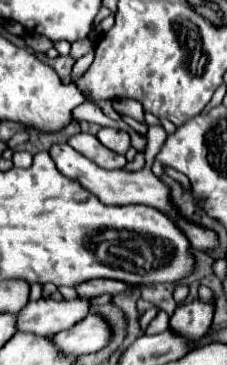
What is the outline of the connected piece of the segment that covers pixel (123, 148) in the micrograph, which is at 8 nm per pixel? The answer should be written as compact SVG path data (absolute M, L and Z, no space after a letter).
M101 128L97 138L101 140L103 146L107 146L109 150L117 152L117 154L125 154L131 146L129 134L125 130L115 130L115 128Z

